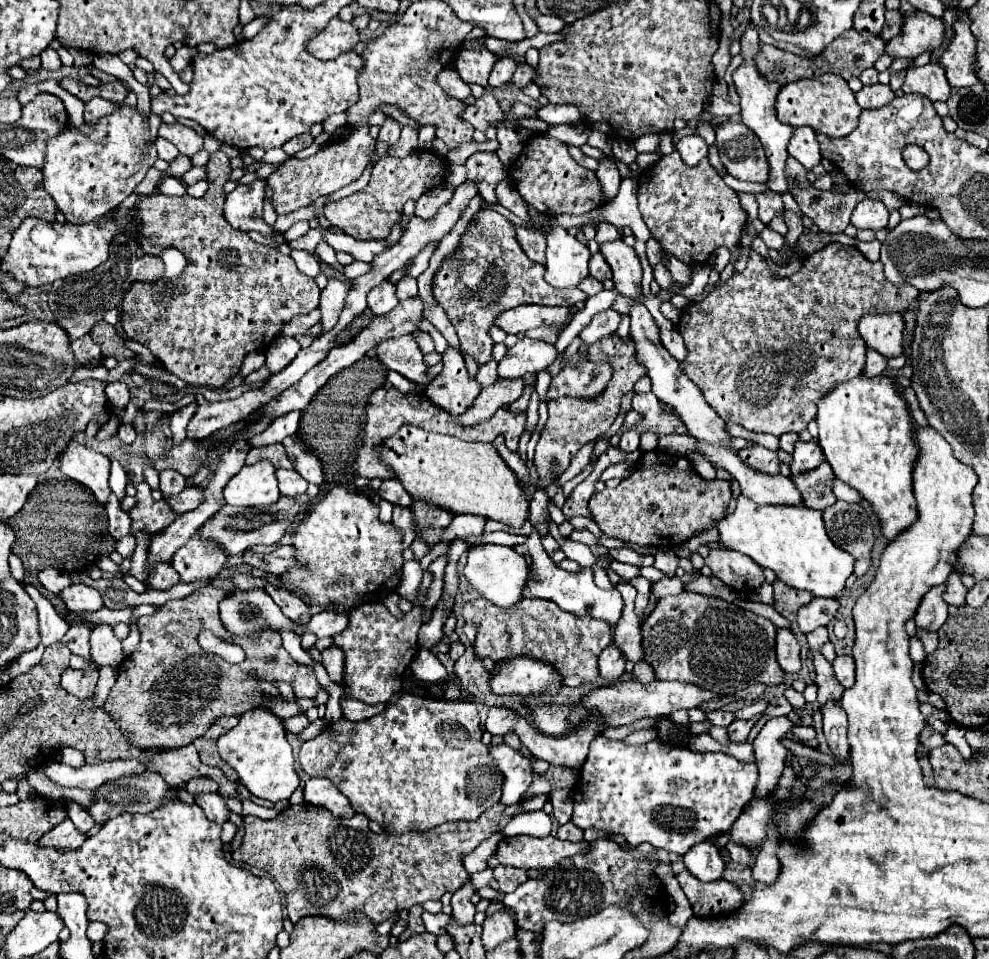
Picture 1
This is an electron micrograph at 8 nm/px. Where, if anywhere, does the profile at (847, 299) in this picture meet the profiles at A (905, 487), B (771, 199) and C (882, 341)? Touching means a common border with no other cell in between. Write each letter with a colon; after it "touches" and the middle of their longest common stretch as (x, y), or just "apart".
A: touches (831, 389)
B: apart
C: touches (872, 313)

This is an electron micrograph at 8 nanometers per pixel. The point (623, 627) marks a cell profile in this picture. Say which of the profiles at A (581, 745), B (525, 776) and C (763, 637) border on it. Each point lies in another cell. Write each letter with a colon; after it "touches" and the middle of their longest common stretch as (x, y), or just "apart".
A: apart
B: apart
C: touches (641, 642)

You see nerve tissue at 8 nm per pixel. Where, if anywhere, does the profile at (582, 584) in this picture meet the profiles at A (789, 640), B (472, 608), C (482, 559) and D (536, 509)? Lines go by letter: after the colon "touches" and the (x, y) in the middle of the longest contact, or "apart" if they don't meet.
A: apart
B: touches (569, 612)
C: touches (526, 582)
D: touches (537, 532)

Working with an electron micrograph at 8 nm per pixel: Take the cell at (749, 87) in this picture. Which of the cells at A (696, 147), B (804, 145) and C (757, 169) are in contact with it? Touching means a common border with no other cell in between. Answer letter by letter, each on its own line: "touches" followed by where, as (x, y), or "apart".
A: apart
B: touches (789, 141)
C: touches (760, 145)

